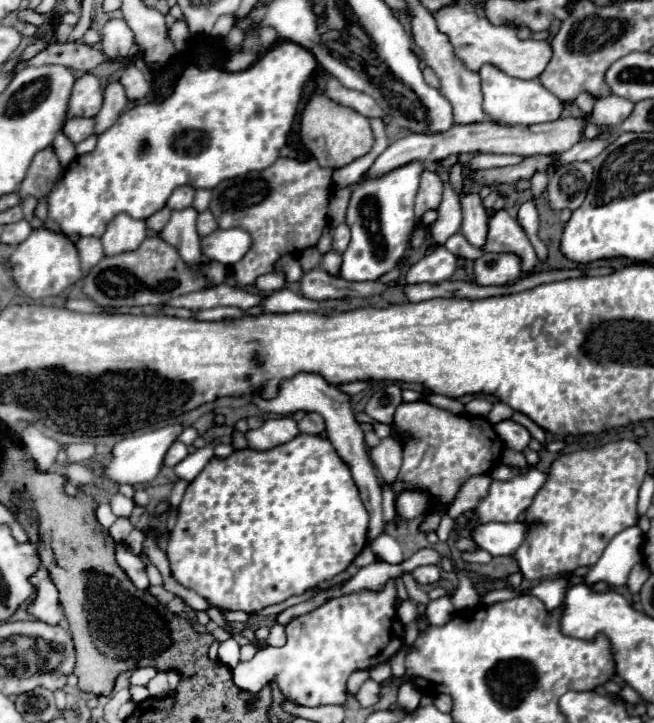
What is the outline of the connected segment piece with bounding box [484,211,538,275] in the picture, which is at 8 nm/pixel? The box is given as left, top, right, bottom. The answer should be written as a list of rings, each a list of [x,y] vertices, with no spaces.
[[[500,211],[490,217],[488,221],[488,243],[484,245],[484,251],[492,253],[514,253],[520,257],[522,273],[532,273],[538,257],[534,253],[532,243],[528,241],[528,235],[518,225],[514,217],[510,217],[506,211]]]

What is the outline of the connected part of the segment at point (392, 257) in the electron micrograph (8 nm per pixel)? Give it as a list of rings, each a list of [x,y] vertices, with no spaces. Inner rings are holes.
[[[410,161],[384,175],[372,179],[362,177],[352,187],[346,213],[346,223],[352,229],[352,241],[344,251],[344,263],[340,269],[340,275],[346,281],[374,281],[396,267],[406,251],[406,243],[416,221],[414,197],[424,169],[424,161]]]

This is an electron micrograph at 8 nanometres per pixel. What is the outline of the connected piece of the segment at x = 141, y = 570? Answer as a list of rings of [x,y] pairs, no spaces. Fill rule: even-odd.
[[[118,545],[118,551],[116,551],[116,557],[118,557],[120,567],[126,571],[126,575],[132,579],[132,583],[138,589],[148,589],[150,587],[150,581],[148,581],[148,575],[146,575],[146,565],[140,557],[132,555],[130,551],[126,551],[120,545]]]

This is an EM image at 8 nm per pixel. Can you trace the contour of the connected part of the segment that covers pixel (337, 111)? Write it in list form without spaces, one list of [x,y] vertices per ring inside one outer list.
[[[324,91],[314,93],[304,105],[300,119],[300,137],[302,143],[310,149],[310,153],[318,159],[318,163],[322,167],[332,169],[340,169],[352,163],[356,157],[362,157],[372,149],[374,143],[374,133],[370,129],[368,119],[358,111],[332,101]]]

